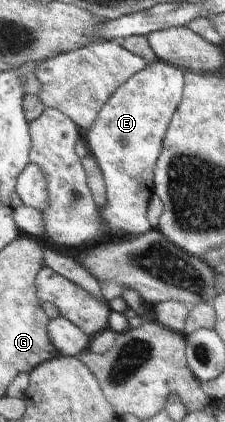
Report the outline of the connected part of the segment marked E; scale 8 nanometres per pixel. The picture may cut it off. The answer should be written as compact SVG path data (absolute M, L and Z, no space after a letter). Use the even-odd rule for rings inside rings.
M159 60L135 72L103 104L95 123L85 133L90 153L98 161L106 185L107 201L100 209L100 218L110 236L134 238L147 233L152 227L147 220L147 204L153 193L154 169L161 153L171 116L178 108L184 92L184 72L181 68Z

